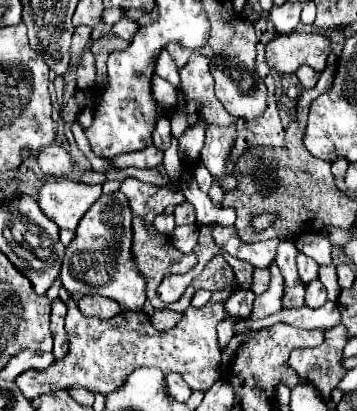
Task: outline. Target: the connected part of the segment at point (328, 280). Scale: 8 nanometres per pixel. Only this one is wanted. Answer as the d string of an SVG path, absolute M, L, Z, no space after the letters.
M334 264L320 268L320 282L322 282L324 288L328 290L328 300L330 300L330 302L336 302L336 300L338 300L338 294L340 294L340 288L338 288Z

